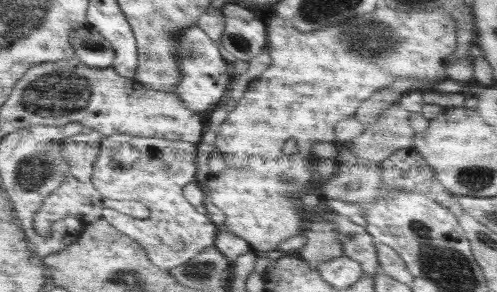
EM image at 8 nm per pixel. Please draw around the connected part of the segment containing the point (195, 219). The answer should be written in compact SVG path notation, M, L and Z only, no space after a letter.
M114 134L105 136L101 141L101 151L95 159L90 181L94 188L108 200L133 200L145 205L148 209L147 218L135 218L121 213L119 210L103 209L102 218L115 229L129 236L144 250L146 257L159 269L173 269L187 263L195 255L206 248L214 246L215 236L219 228L209 219L208 214L197 211L183 196L183 187L195 181L197 169L197 144L187 141L169 141L161 137L142 137L130 134Z

